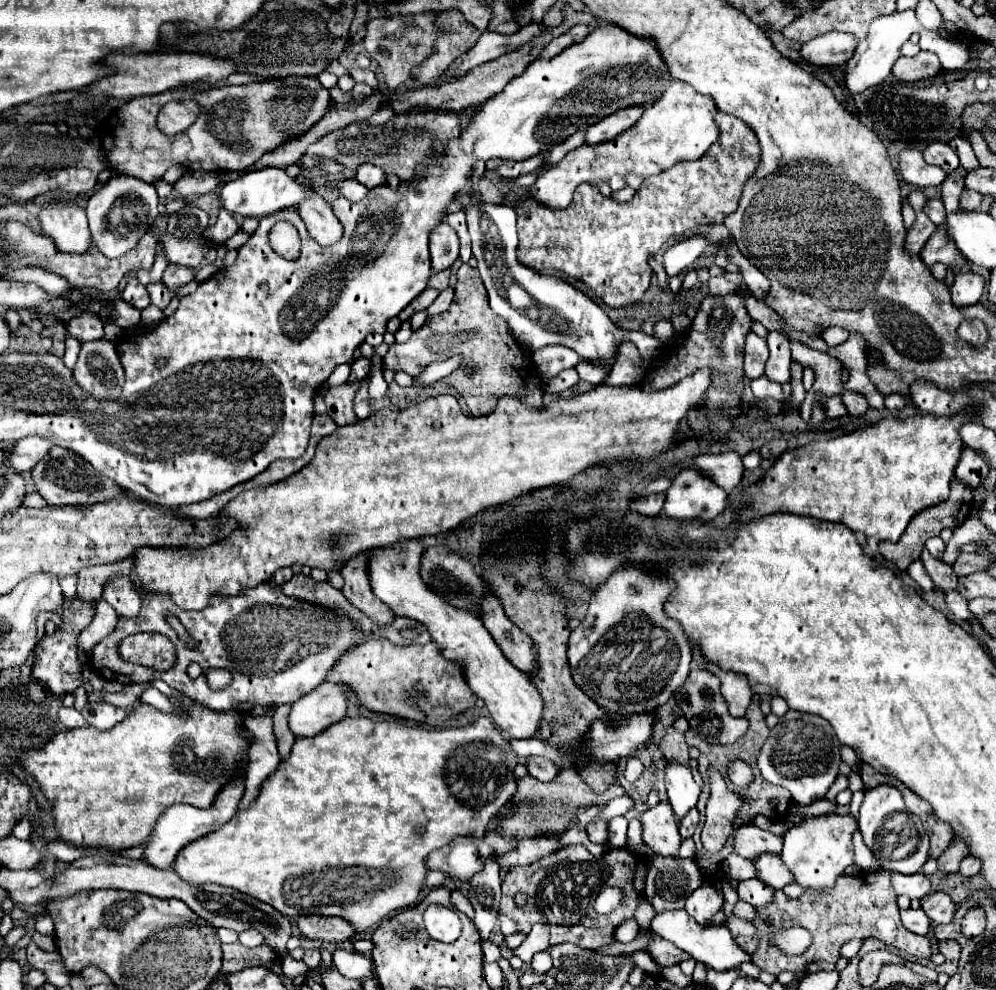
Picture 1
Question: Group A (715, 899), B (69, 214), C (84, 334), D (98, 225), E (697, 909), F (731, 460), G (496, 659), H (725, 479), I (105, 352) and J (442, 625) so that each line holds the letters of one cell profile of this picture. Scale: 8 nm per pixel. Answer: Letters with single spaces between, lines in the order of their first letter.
A E
B
C
D
F H
G J
I

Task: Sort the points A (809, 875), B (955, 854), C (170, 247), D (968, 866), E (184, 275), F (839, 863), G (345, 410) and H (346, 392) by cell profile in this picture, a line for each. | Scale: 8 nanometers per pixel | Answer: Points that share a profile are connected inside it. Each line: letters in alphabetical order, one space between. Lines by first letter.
A F
B
C
D
E
G H

